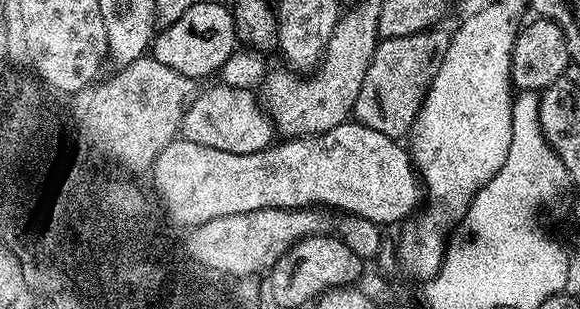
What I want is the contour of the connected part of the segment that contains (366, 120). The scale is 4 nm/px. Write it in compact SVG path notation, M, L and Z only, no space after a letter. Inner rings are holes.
M427 30L391 40L379 39L372 62L368 66L368 74L364 74L364 86L360 86L360 94L356 94L352 116L357 123L368 126L372 130L380 130L380 134L396 141L409 137L410 127L414 125L416 114L424 102L427 90L436 78L438 67L446 53L447 33L438 31L442 30Z

